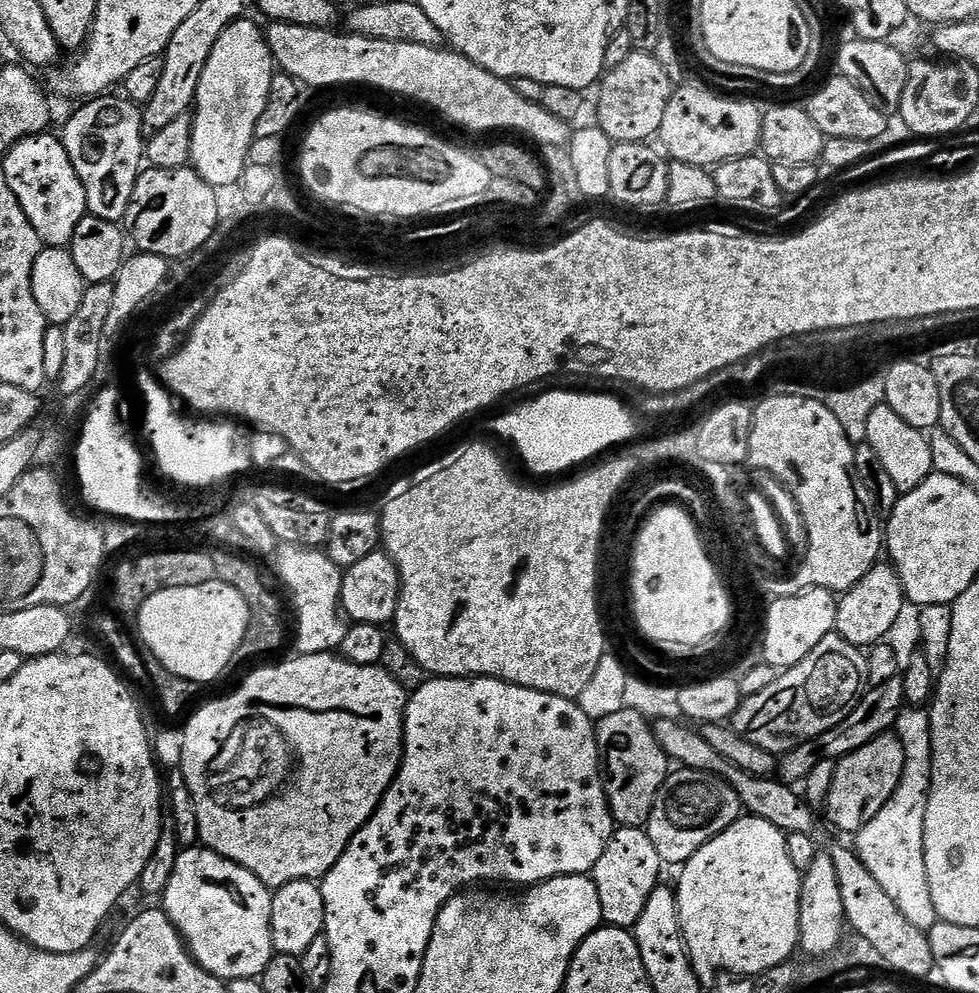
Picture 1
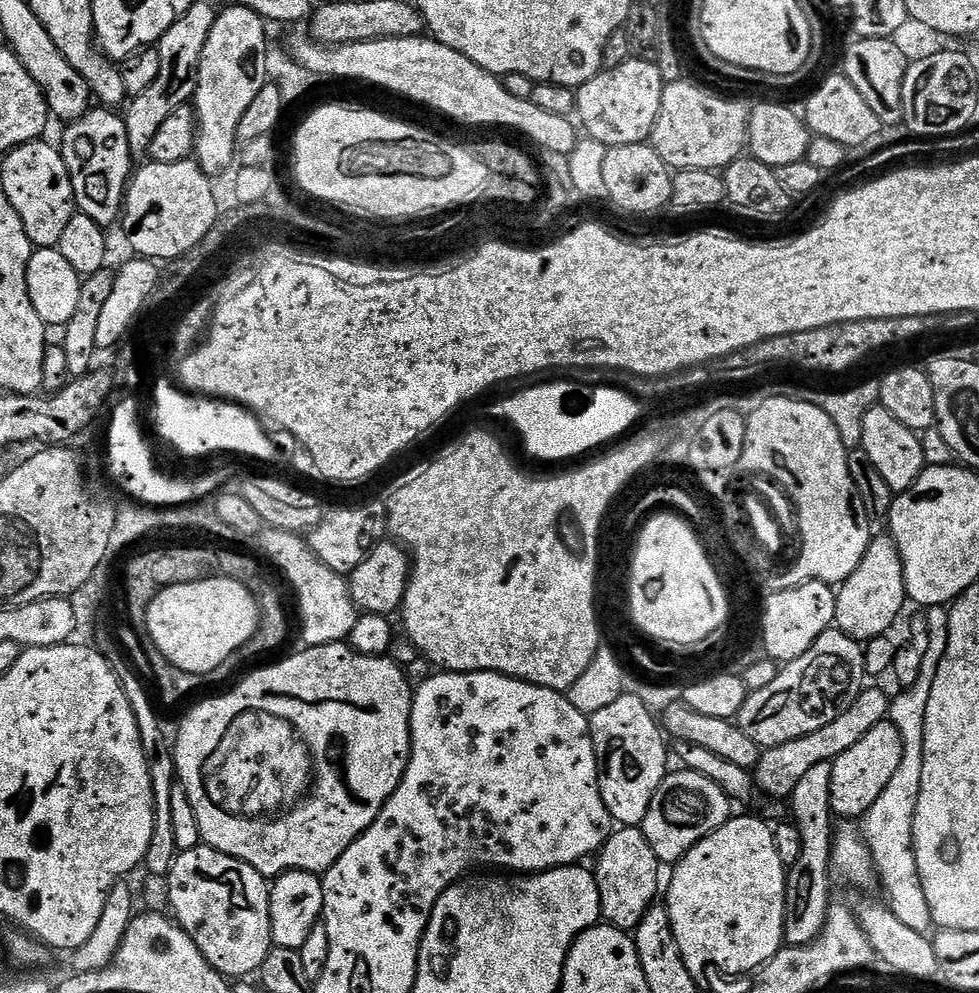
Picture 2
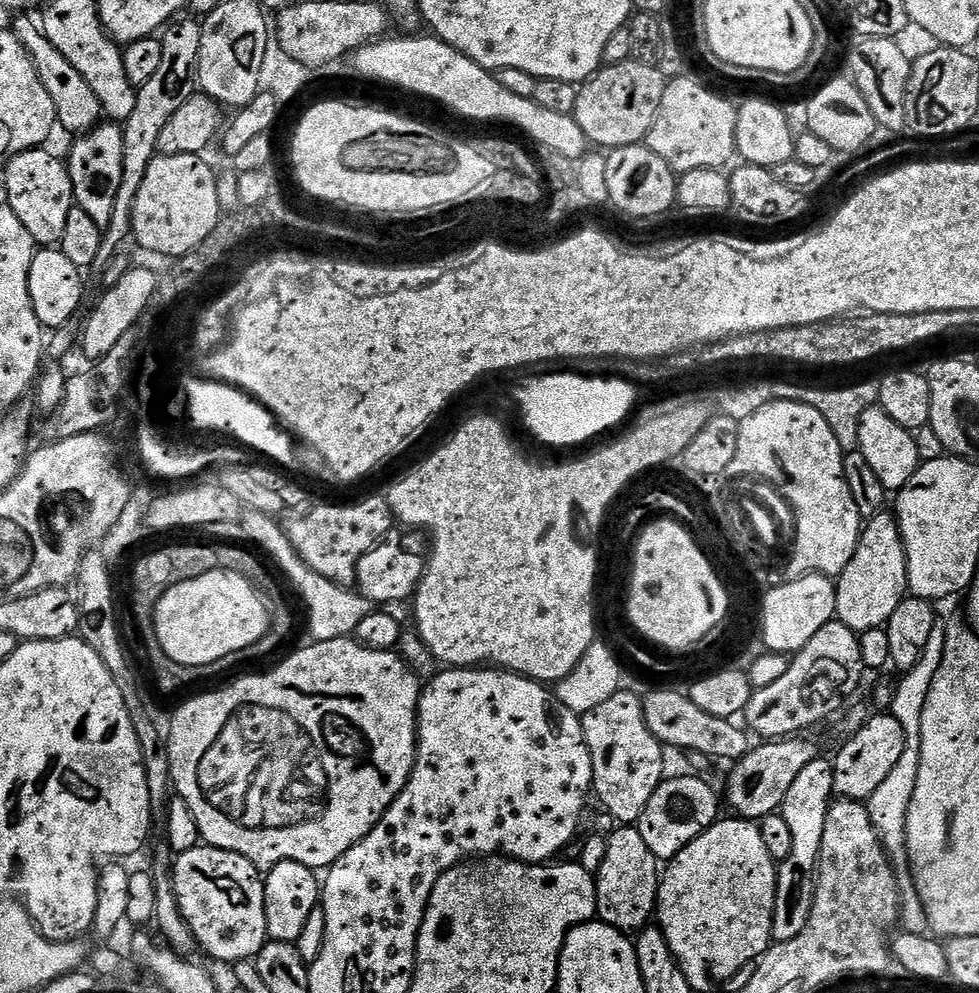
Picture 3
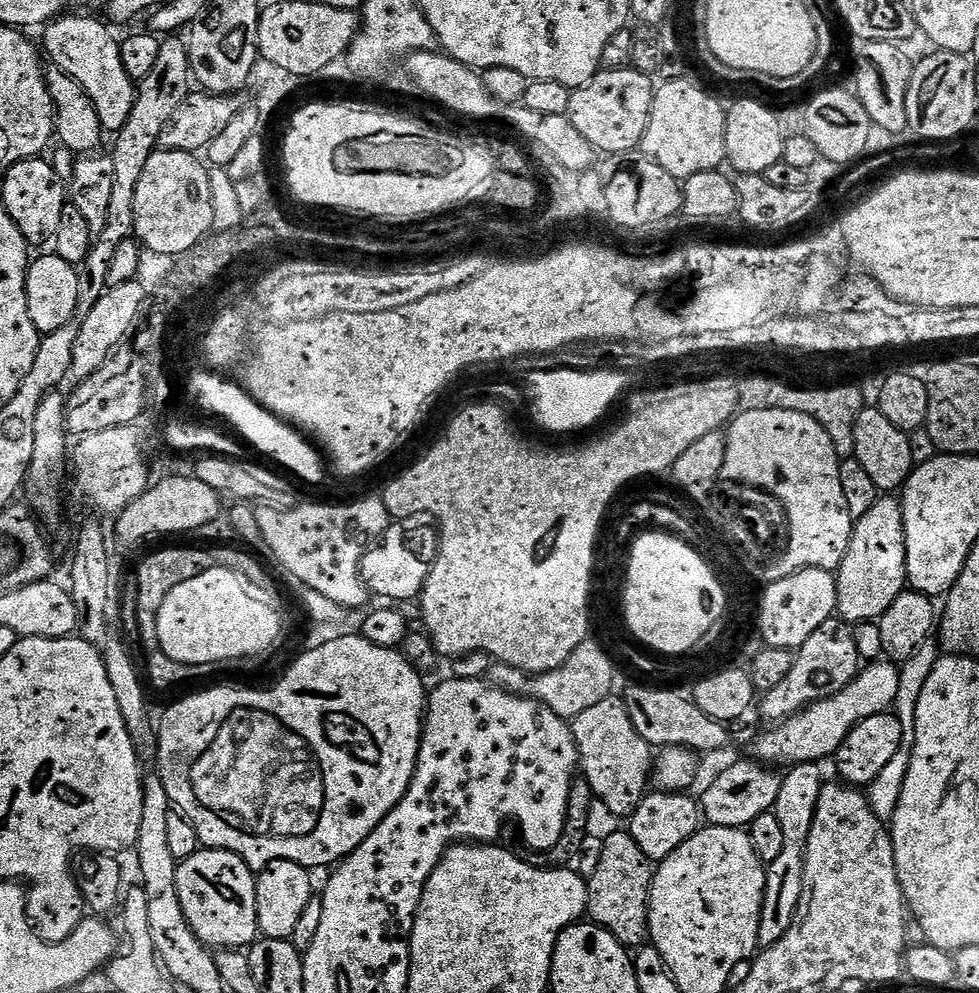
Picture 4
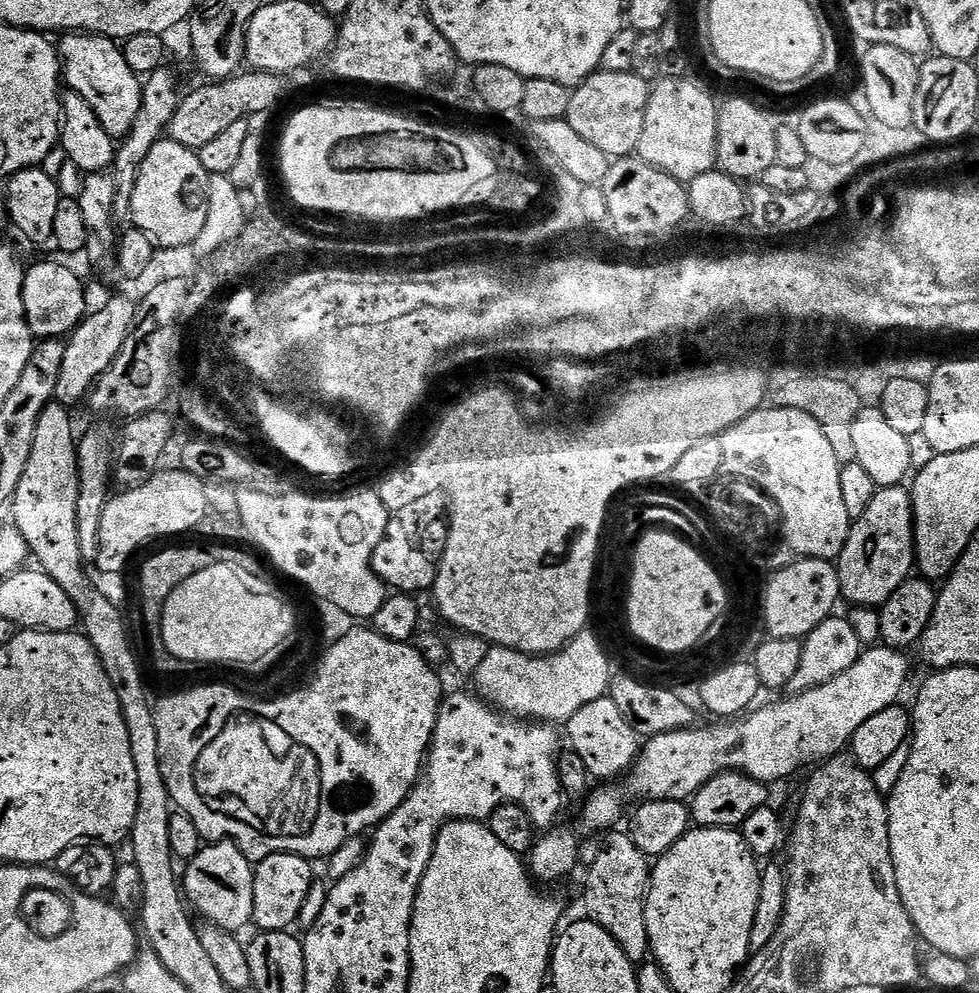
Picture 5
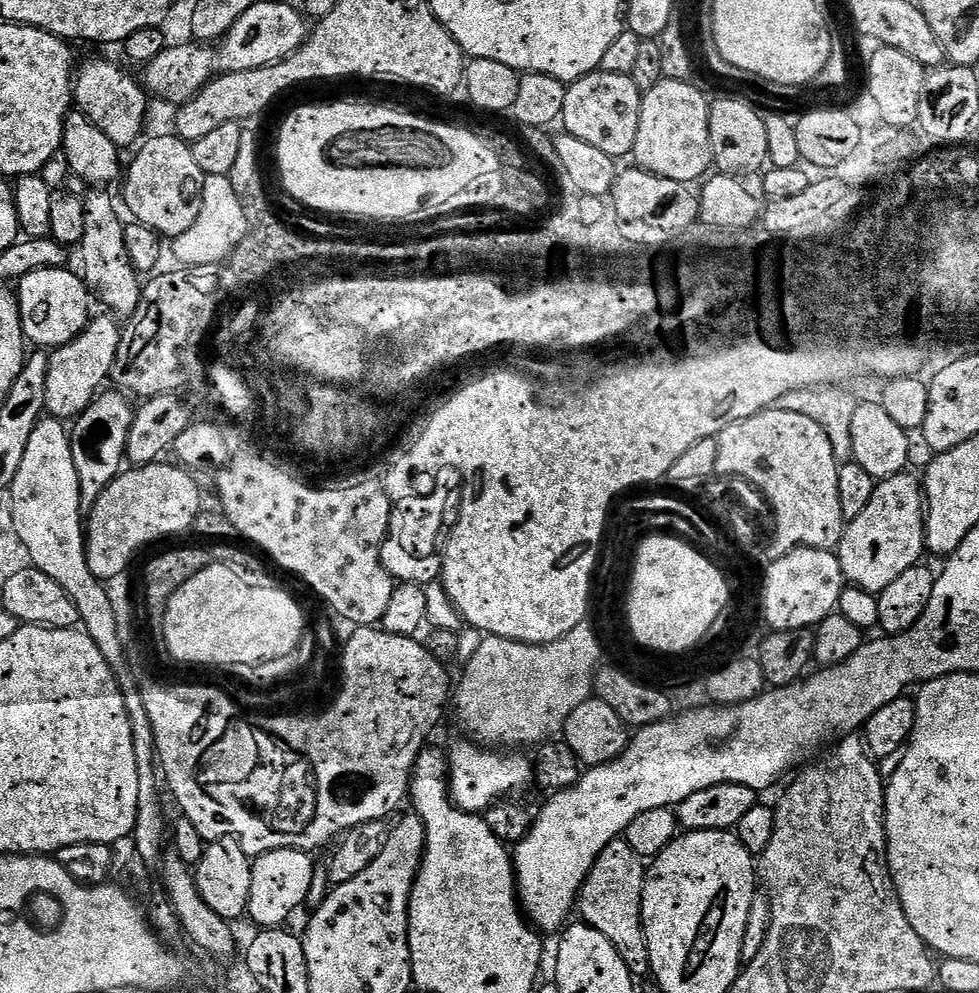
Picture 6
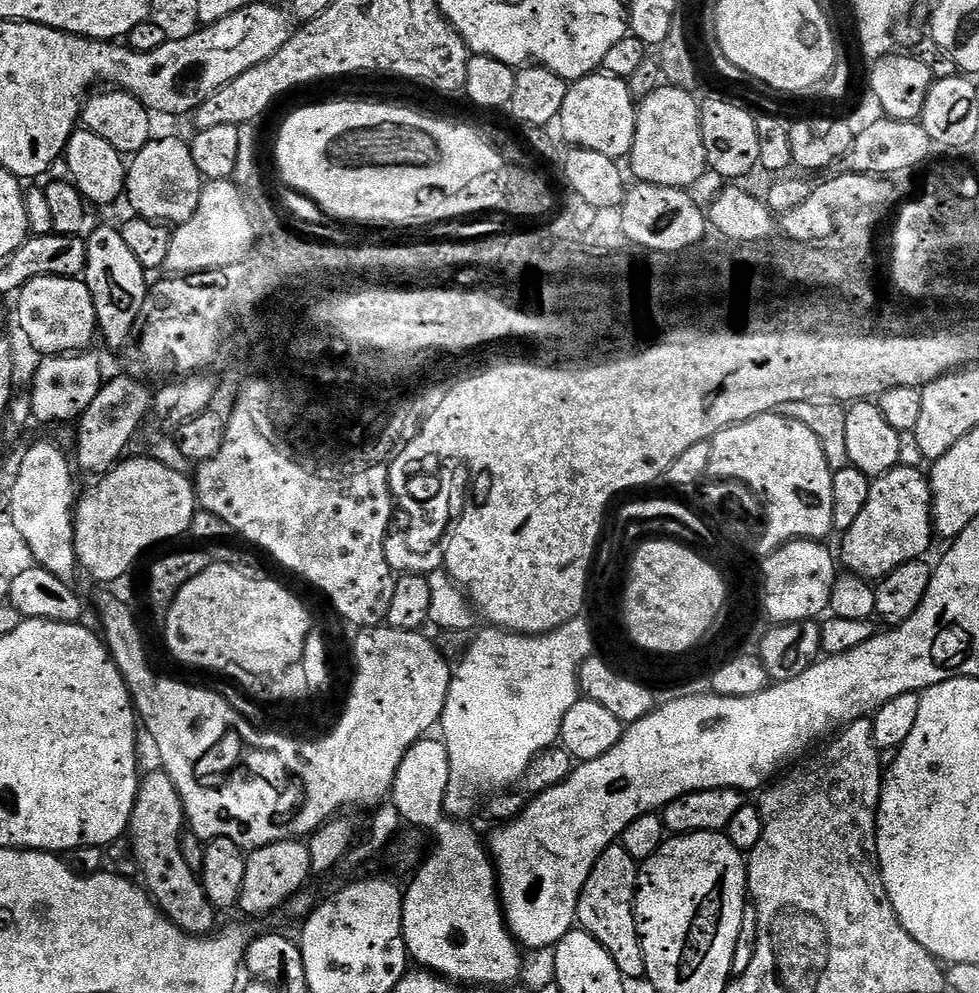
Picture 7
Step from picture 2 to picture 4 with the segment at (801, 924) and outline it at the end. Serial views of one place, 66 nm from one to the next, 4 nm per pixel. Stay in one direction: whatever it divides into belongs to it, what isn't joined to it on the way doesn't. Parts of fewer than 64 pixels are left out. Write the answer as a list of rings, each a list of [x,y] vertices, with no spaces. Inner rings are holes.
[[[819,763],[794,764],[783,773],[780,781],[778,802],[774,811],[782,825],[783,845],[778,858],[774,858],[774,862],[766,868],[766,890],[758,924],[758,942],[761,949],[774,946],[774,942],[781,940],[786,930],[790,930],[804,893],[806,846],[810,838],[810,826],[814,826],[814,814],[818,810],[818,794],[822,794],[826,783],[826,777],[820,773],[820,768]]]

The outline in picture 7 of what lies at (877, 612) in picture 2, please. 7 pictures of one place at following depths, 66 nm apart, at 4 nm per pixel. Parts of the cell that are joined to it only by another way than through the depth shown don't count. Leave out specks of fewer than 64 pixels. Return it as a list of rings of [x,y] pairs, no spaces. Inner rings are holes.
[[[897,466],[872,480],[866,507],[858,514],[854,526],[843,533],[840,552],[838,548],[839,559],[849,573],[867,582],[878,582],[890,570],[929,555],[928,547],[934,541],[932,485],[922,473],[920,468]]]

